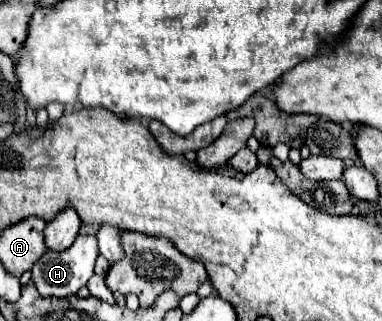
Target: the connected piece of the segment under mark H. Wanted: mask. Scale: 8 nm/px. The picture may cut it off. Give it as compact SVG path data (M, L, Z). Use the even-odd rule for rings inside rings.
M78 237L74 245L66 251L48 251L36 265L32 267L32 281L40 289L44 297L70 297L76 295L80 287L88 283L88 279L94 275L94 263L98 259L98 241L96 237Z

